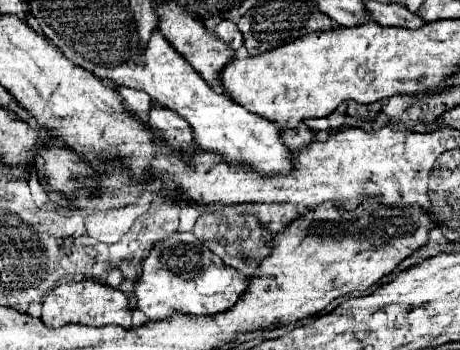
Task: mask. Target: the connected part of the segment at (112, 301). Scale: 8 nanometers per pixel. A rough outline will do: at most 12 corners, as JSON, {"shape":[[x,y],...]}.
{"shape":[[93,279],[43,301],[47,327],[131,327],[127,295]]}

